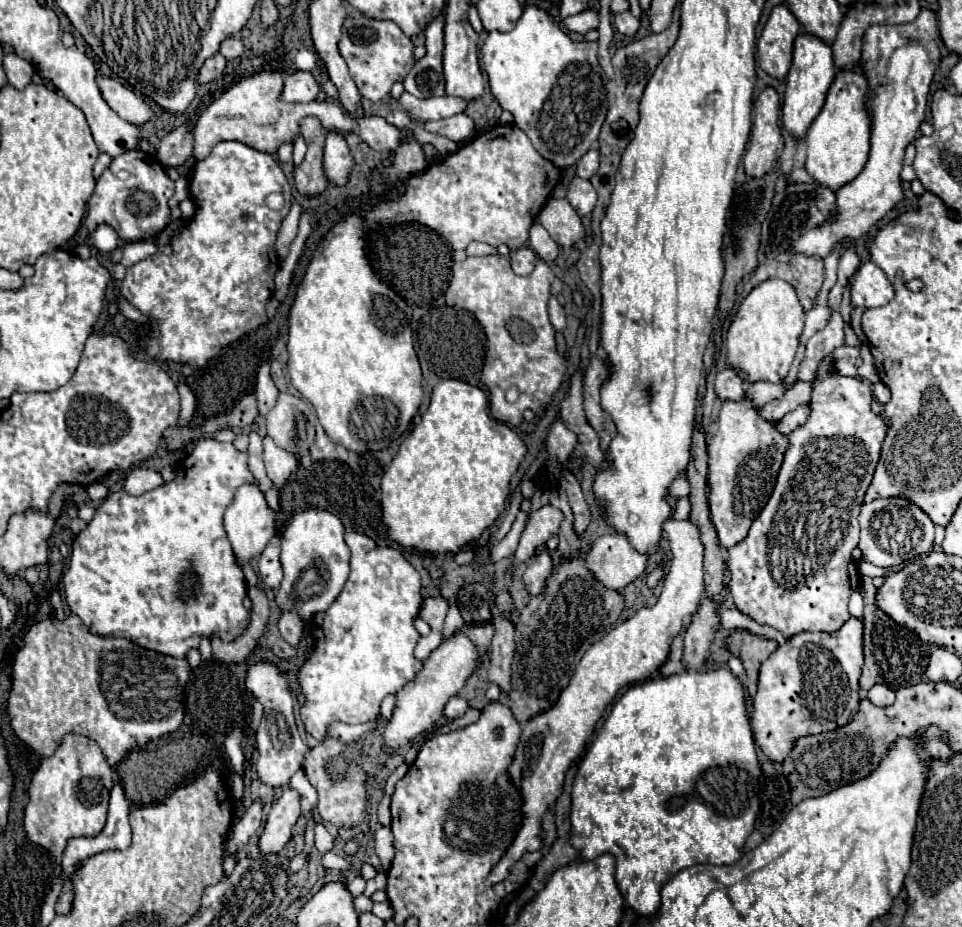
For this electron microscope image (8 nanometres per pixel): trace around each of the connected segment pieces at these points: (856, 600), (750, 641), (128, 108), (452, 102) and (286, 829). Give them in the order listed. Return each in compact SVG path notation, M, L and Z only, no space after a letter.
M853 592L851 594L851 600L849 600L849 612L853 618L859 618L863 616L863 596L859 592Z
M733 630L727 636L727 648L733 656L737 656L743 662L747 672L747 692L749 696L755 696L759 666L763 660L771 656L771 652L777 650L777 642L755 636L747 630Z
M97 74L95 80L97 80L97 86L99 86L101 94L103 94L103 100L123 120L127 120L127 122L131 122L135 126L141 126L147 120L151 120L151 116L153 116L151 108L129 86L123 86L119 80L107 78L107 76L101 76L101 74Z
M403 92L401 100L399 100L401 108L411 116L411 120L441 120L441 118L449 118L455 116L459 112L465 112L467 104L459 98L453 96L441 96L441 98L415 98L409 92Z
M283 788L283 794L273 804L265 830L259 838L259 852L263 856L279 854L291 840L291 826L299 818L299 794L291 788Z

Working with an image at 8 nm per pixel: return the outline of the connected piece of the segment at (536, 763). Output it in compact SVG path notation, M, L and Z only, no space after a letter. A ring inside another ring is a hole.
M671 518L665 524L665 536L669 540L673 558L671 568L663 580L663 592L657 604L653 608L641 608L631 618L615 626L603 640L595 642L581 658L575 676L571 678L571 684L561 692L557 704L551 710L523 724L521 740L515 752L515 760L511 764L511 778L523 794L523 826L517 832L503 860L491 870L487 884L501 882L509 874L509 868L525 852L541 848L541 818L547 808L557 802L569 764L583 752L585 742L593 734L593 728L603 716L607 704L625 684L649 678L657 672L657 668L665 662L669 654L673 638L681 630L683 620L695 614L699 600L705 592L701 532L691 520Z

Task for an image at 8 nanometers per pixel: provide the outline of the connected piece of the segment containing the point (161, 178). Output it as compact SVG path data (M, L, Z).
M129 150L113 158L111 166L97 180L95 192L87 202L85 226L93 232L99 224L115 228L121 240L139 242L153 238L157 232L173 222L169 210L169 198L175 192L175 182L165 174L163 166L147 152Z

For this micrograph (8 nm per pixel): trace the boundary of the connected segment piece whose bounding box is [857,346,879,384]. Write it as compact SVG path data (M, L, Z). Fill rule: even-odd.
M861 346L861 358L863 358L863 364L857 368L859 376L869 380L871 384L877 384L879 382L879 376L877 376L877 370L875 370L875 364L873 364L873 356L869 352L867 346Z

